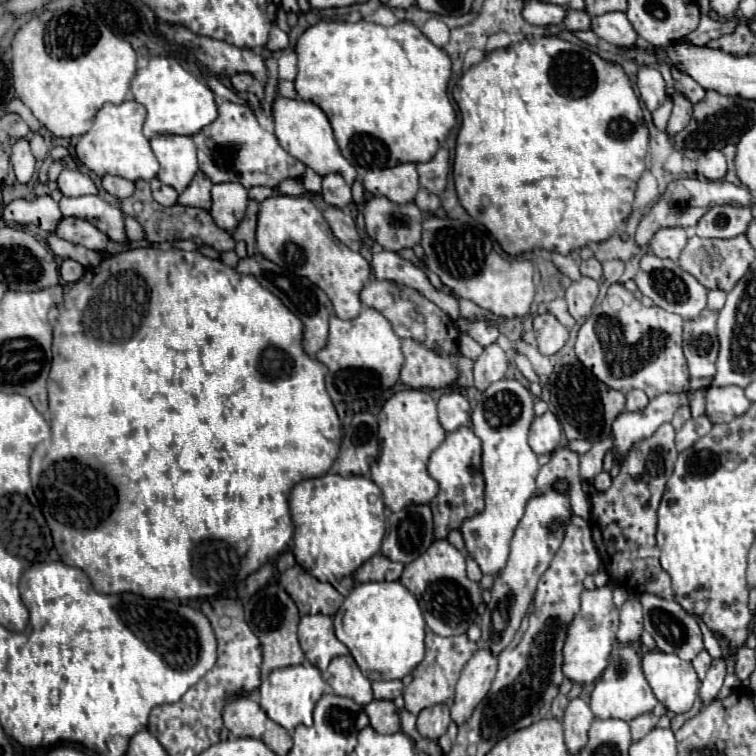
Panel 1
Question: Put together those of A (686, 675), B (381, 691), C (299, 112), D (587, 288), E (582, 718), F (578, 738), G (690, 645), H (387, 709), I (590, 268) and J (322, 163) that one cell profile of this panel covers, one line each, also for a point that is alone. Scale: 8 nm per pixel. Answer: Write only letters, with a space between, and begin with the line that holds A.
A
B
C J
D
E F
G
H
I

